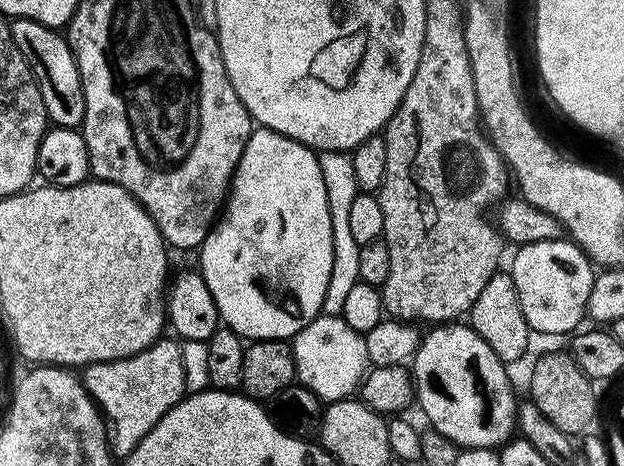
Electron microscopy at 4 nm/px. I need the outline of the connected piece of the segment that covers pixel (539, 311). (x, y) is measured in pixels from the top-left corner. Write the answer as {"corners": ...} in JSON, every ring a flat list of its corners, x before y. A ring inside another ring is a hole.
{"corners":[[572,240,532,242,520,247,516,253,511,273,530,331,568,335,569,322,577,322,581,317,586,317,595,277,594,263]]}

